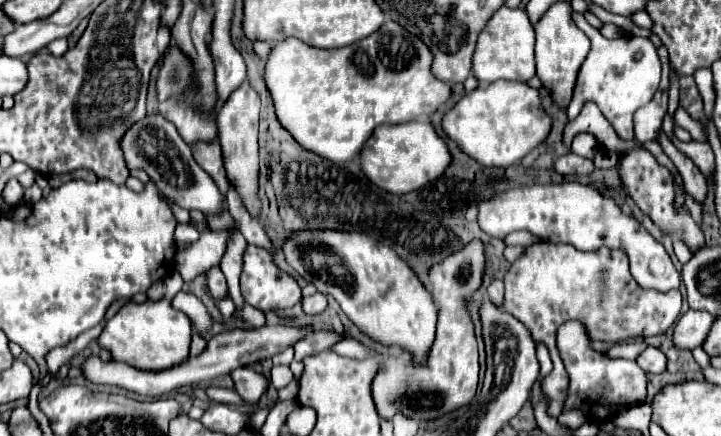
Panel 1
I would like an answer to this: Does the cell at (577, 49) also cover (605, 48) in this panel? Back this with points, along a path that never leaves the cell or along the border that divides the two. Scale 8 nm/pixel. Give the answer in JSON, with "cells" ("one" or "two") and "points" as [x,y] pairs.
{"cells":"two","points":[[567,111],[574,96],[580,67],[586,60],[591,47],[588,36],[574,23],[571,16],[573,12]]}

